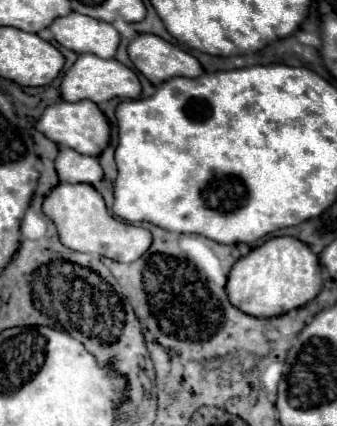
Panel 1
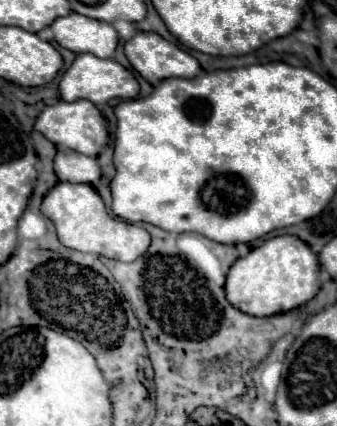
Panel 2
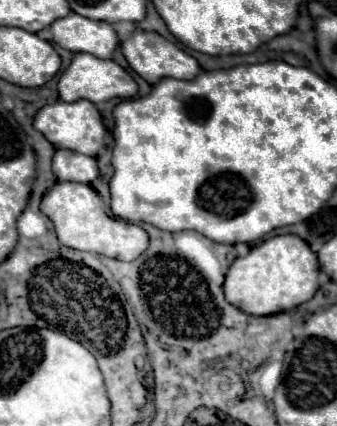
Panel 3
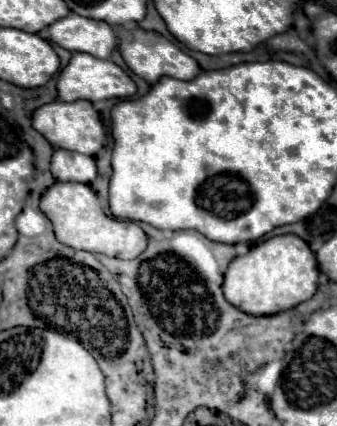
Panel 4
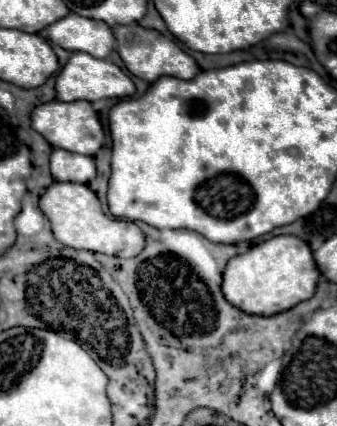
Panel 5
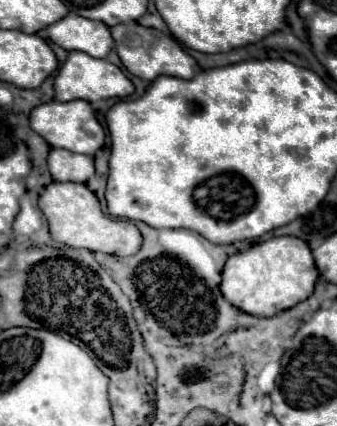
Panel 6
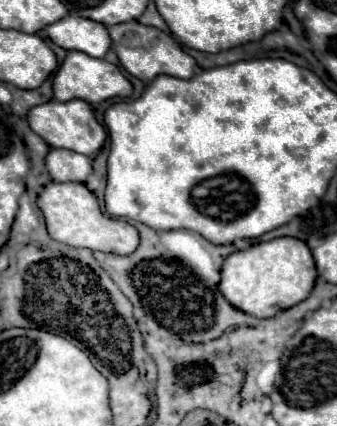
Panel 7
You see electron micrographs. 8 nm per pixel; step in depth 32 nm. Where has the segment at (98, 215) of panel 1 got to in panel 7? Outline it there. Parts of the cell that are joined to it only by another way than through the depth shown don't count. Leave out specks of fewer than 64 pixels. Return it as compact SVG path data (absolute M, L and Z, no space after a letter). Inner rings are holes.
M78 182L46 184L44 192L38 196L38 208L46 218L50 238L54 238L56 242L62 242L74 248L88 248L88 250L118 254L118 256L132 254L140 244L140 234L136 232L136 228L126 220L104 216L96 196L84 184L78 184Z

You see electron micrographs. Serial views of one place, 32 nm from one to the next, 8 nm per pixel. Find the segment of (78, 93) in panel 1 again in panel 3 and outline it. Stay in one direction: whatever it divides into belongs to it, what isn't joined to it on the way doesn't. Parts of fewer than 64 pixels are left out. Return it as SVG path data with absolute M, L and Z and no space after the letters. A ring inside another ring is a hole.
M76 54L72 64L62 72L58 82L58 92L64 102L74 102L86 98L94 104L106 102L110 98L134 98L138 92L136 80L114 60L102 60L92 54Z

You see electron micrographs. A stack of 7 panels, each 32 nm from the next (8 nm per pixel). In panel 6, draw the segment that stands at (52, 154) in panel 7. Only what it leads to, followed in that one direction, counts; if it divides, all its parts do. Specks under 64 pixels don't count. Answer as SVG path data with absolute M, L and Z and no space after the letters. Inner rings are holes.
M52 150L48 168L56 182L88 182L94 176L94 160L84 154L68 150Z

